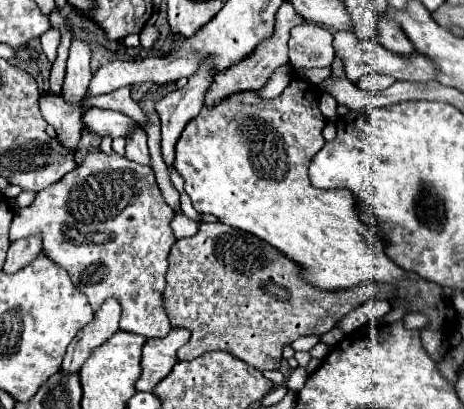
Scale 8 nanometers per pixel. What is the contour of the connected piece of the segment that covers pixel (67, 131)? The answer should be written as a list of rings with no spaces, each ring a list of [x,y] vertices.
[[[44,93],[40,97],[40,109],[42,117],[56,129],[60,145],[76,153],[82,137],[82,121],[80,121],[82,109],[70,109],[66,101],[62,101],[62,95],[50,95],[50,93]]]

